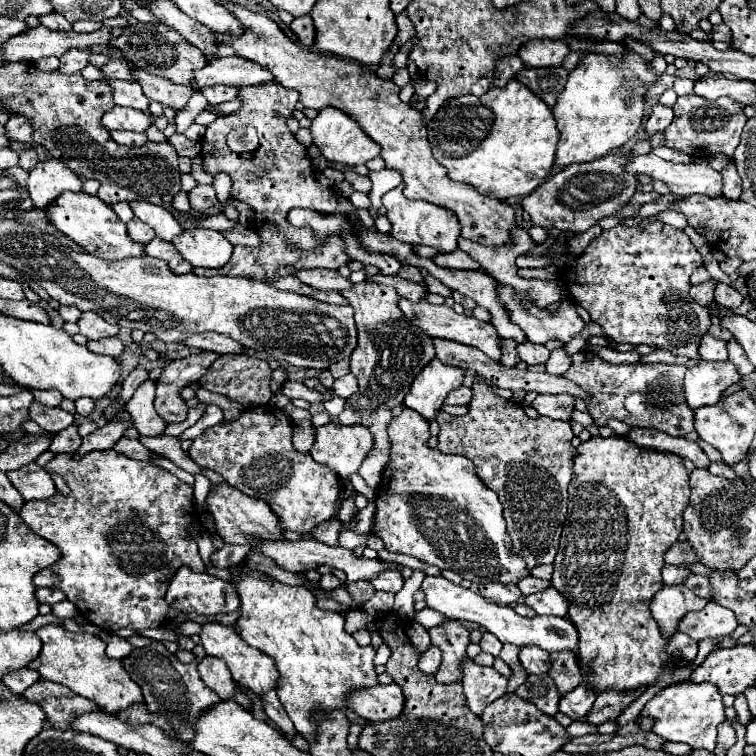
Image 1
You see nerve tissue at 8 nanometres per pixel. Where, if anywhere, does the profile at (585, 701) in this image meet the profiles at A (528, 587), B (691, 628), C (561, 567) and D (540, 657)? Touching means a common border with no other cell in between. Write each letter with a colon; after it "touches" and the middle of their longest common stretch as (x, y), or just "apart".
A: apart
B: apart
C: touches (590, 688)
D: apart

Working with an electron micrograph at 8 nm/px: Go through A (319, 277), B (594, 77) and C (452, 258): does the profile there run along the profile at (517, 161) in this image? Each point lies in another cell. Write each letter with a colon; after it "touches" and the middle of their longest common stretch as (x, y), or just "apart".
A: apart
B: touches (558, 137)
C: apart

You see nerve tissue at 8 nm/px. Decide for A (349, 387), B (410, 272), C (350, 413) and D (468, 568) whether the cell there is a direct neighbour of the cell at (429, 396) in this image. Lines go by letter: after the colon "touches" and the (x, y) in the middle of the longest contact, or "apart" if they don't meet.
A: apart
B: apart
C: touches (415, 377)
D: touches (418, 413)

